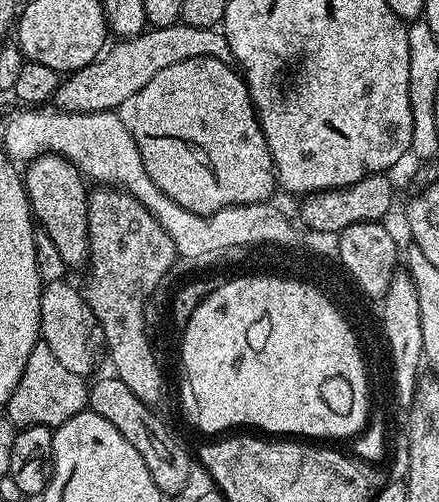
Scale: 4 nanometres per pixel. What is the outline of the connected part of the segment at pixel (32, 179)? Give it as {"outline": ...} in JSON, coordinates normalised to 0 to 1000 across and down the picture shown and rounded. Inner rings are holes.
{"outline":[[[103,303],[55,335],[59,390],[68,398],[71,424],[91,448],[93,460],[118,474],[137,514],[146,514],[153,536],[169,538],[198,524],[205,514],[205,476],[200,474],[200,367],[175,331],[159,319]]]}

